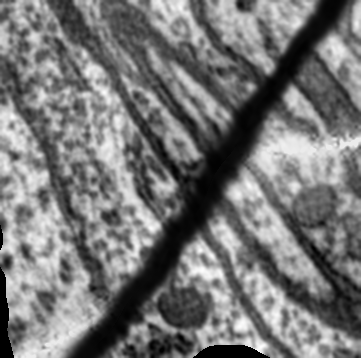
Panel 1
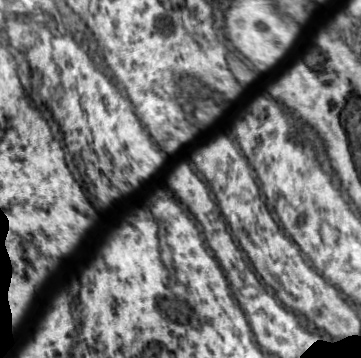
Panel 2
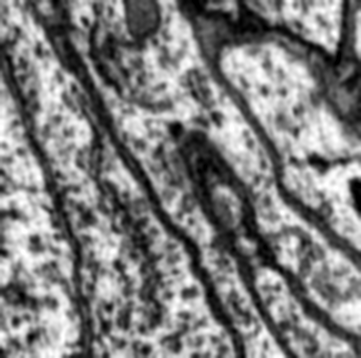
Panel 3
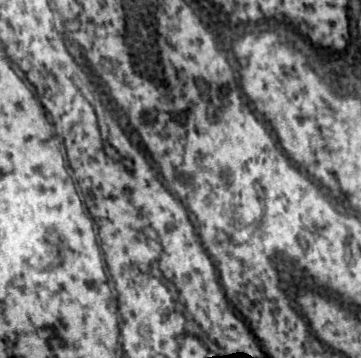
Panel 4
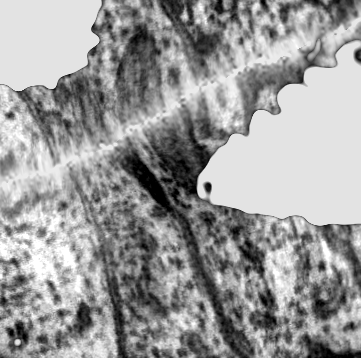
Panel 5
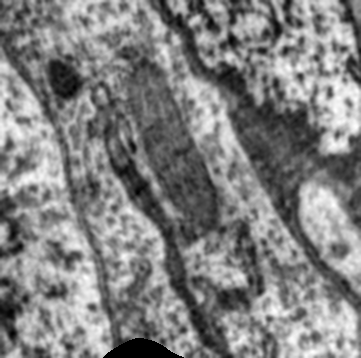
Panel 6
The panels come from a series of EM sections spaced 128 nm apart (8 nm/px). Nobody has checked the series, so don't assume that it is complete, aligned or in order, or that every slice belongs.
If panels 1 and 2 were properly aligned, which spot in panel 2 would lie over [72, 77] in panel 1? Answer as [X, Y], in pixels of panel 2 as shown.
[72, 76]

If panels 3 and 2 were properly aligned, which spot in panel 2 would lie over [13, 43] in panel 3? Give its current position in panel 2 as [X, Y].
[43, 50]

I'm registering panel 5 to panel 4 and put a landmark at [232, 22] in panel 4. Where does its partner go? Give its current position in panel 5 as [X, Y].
[232, 55]

